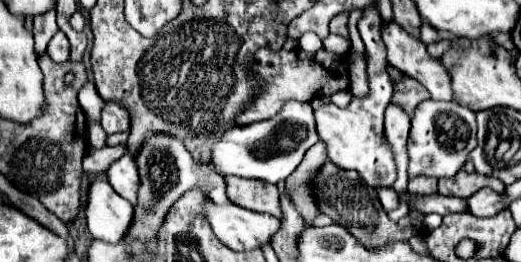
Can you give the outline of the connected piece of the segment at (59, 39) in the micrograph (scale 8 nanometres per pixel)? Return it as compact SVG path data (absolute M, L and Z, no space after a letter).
M57 31L57 33L51 37L51 41L49 41L49 45L47 45L47 53L49 53L49 57L51 57L53 61L57 61L57 63L67 61L67 57L69 57L69 41L67 41L67 37L65 37L63 31Z

